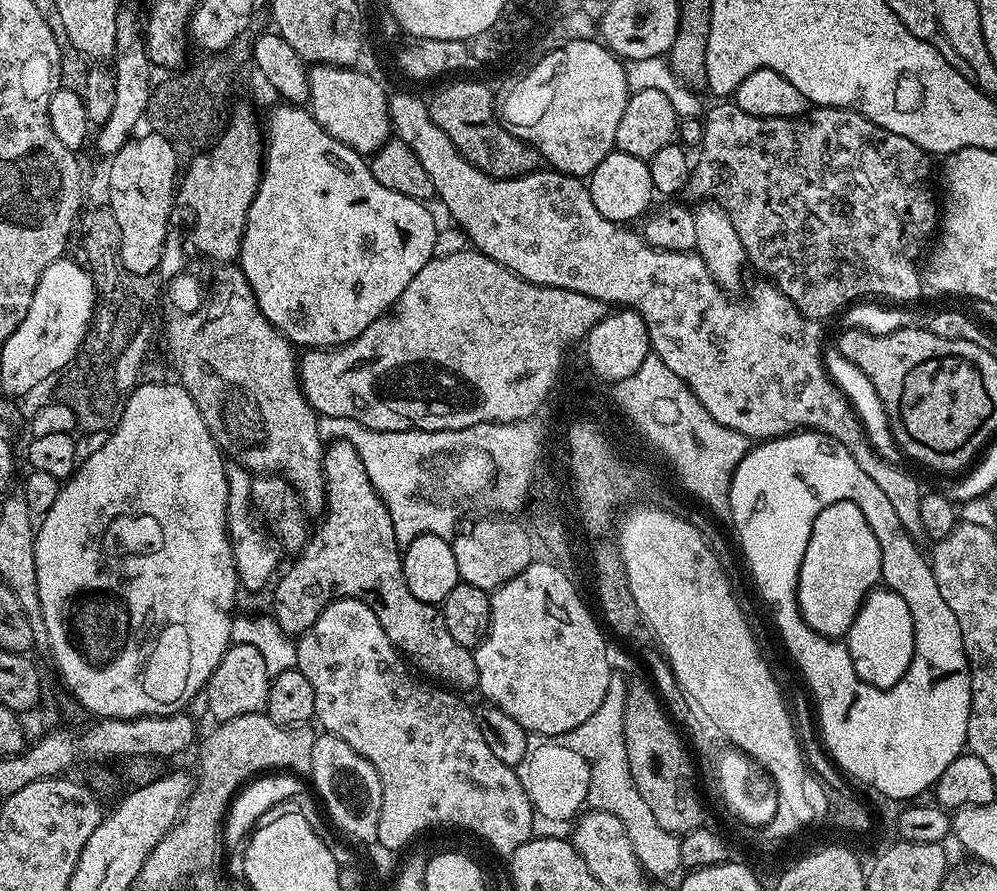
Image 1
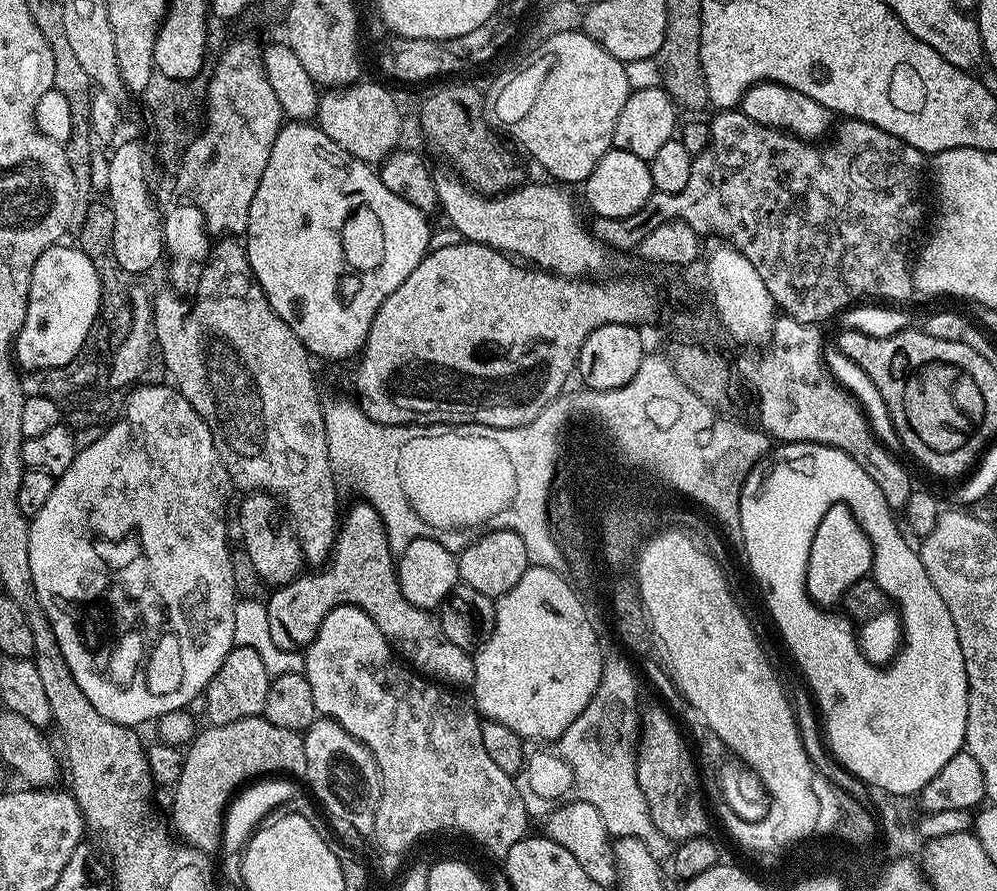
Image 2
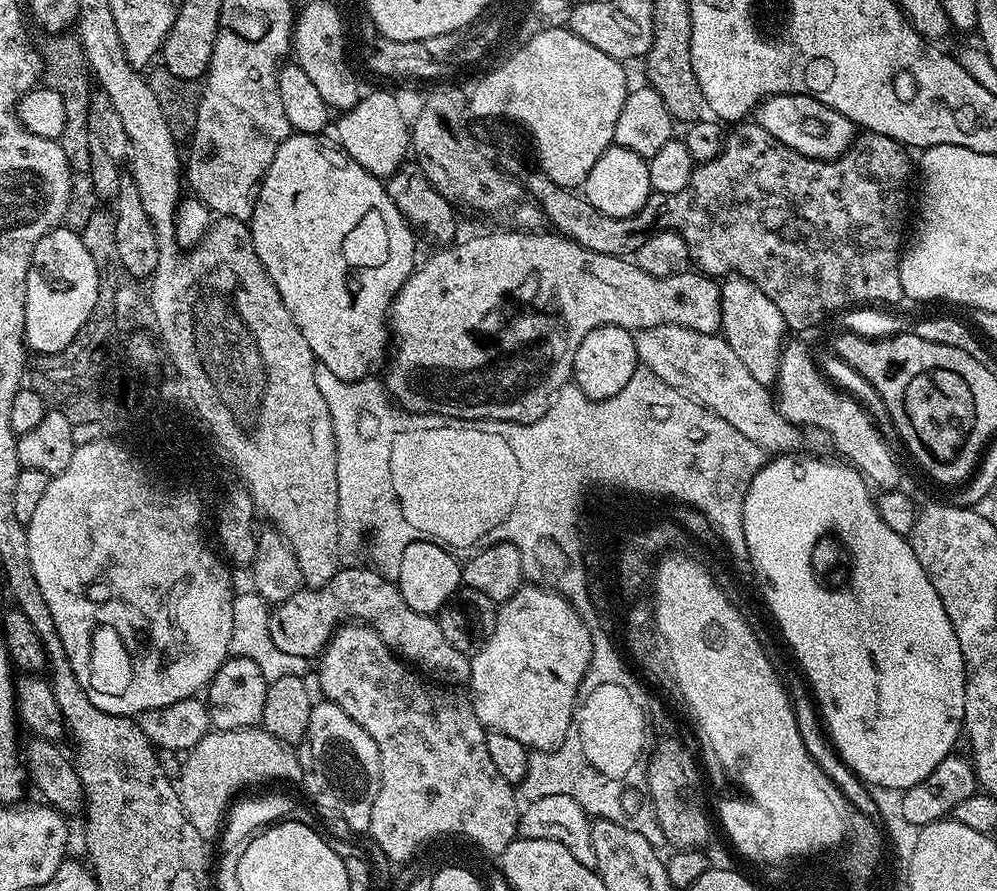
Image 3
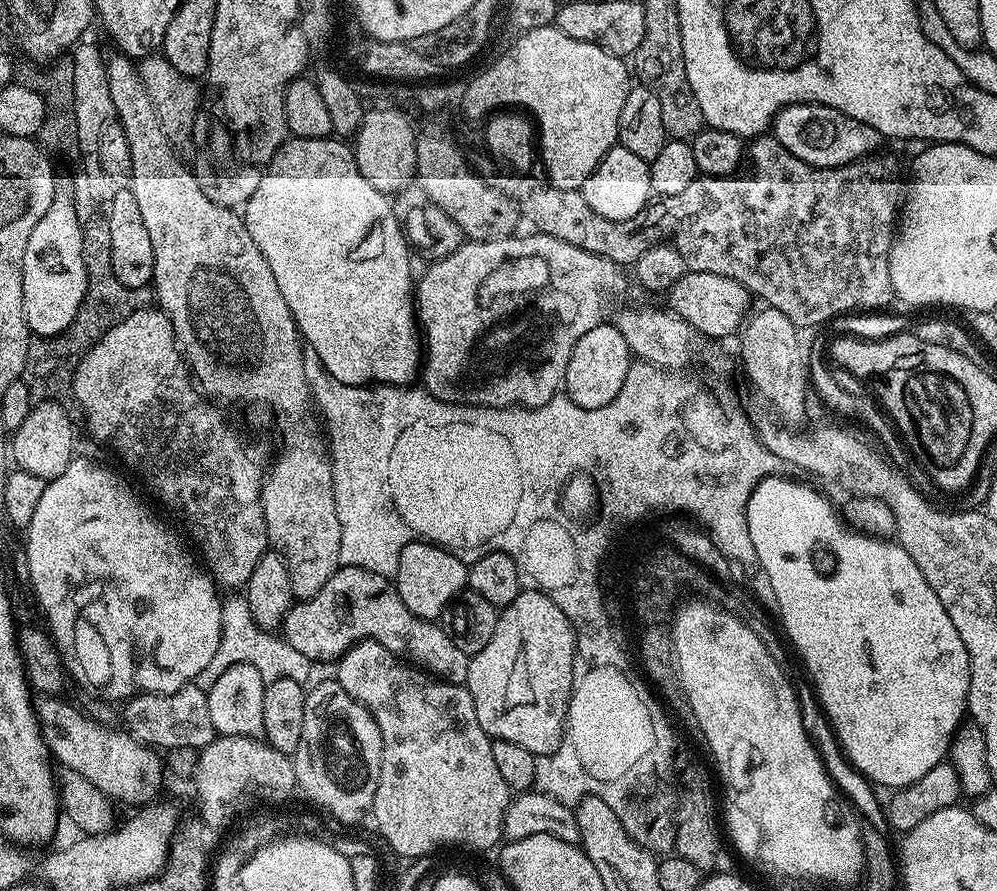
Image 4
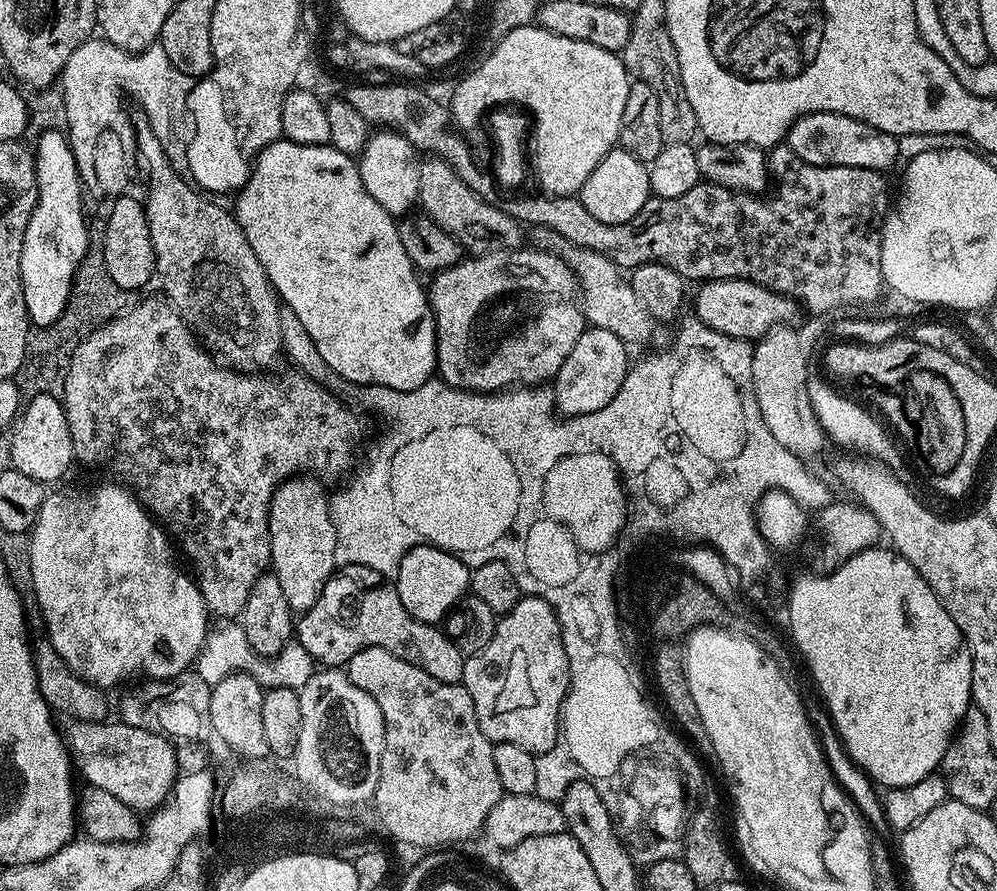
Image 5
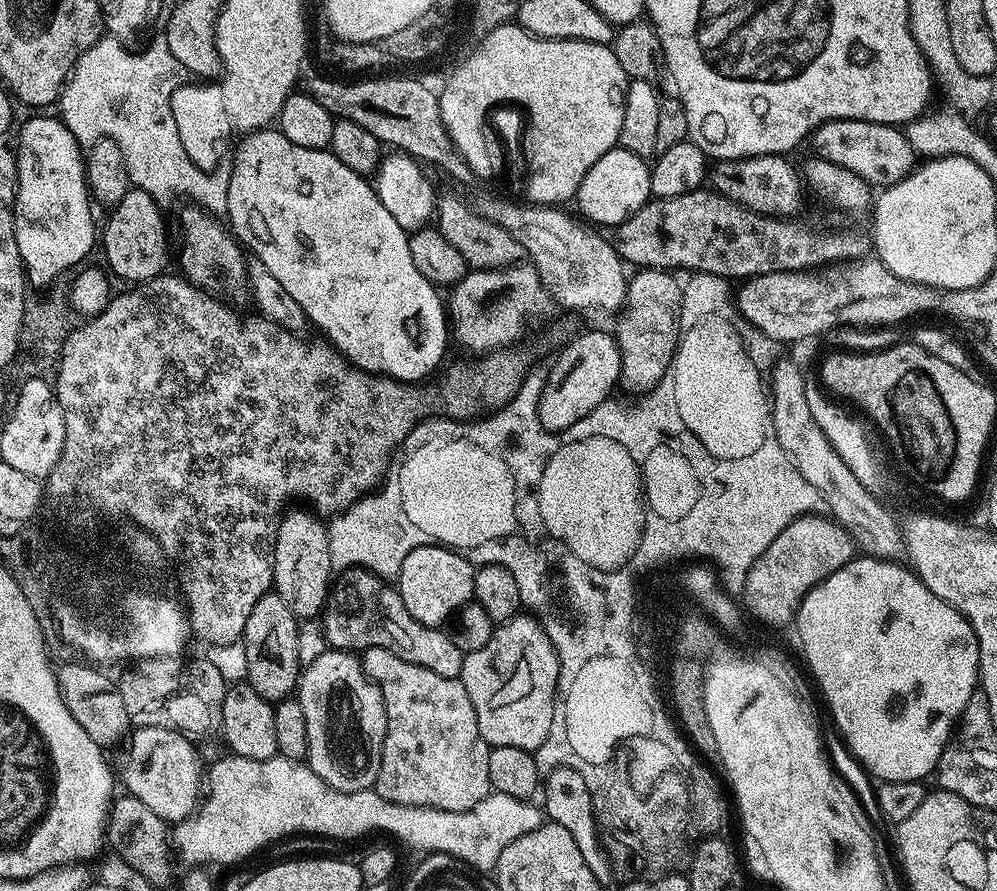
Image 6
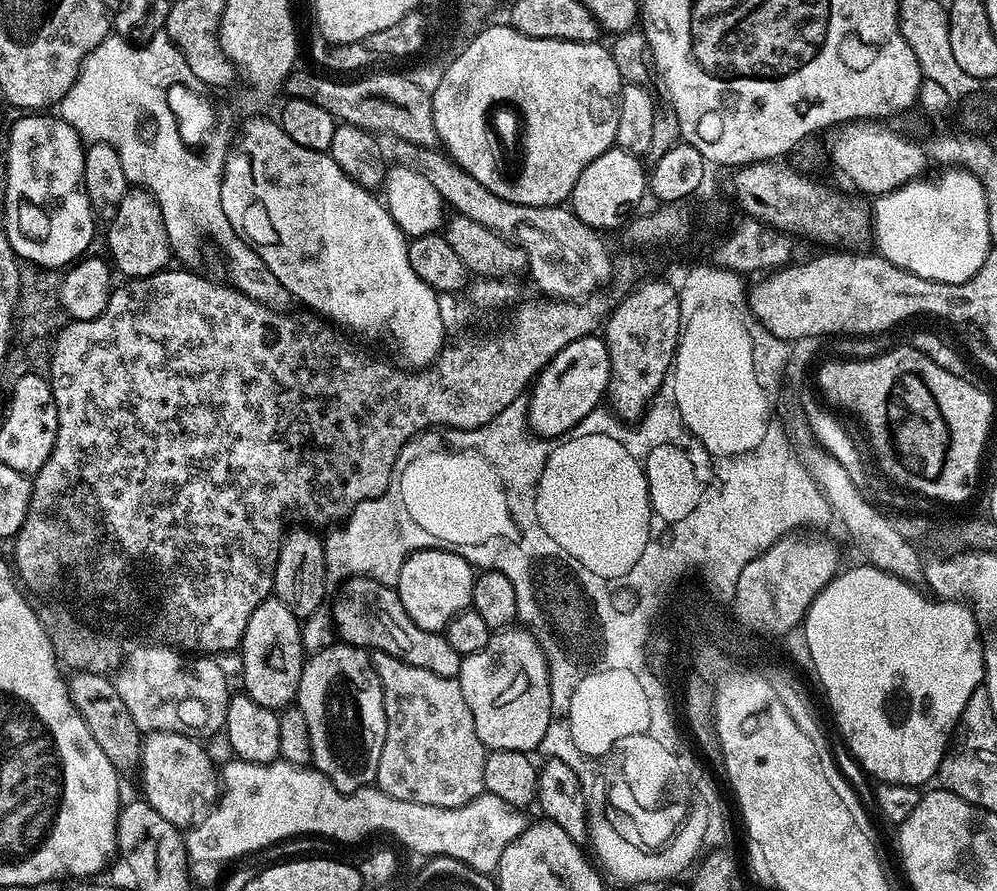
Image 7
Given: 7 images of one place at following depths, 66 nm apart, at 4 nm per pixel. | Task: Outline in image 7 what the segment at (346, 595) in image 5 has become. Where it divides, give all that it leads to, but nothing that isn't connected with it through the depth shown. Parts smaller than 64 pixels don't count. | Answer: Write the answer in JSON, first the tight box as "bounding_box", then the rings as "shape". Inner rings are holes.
{"bounding_box":[330,576,462,680],"shape":[[[354,576],[345,579],[339,588],[340,593],[337,594],[332,608],[330,607],[330,624],[334,632],[340,635],[337,637],[343,643],[352,644],[356,648],[367,646],[377,652],[385,652],[404,664],[422,670],[430,670],[430,674],[438,674],[442,678],[454,680],[459,677],[462,657],[458,654],[458,650],[453,650],[450,642],[446,642],[446,638],[441,633],[422,630],[422,626],[418,626],[414,622],[414,618],[410,618],[410,614],[406,614],[406,610],[400,601],[400,593],[396,591],[395,587],[380,584],[374,578],[367,576]]]}

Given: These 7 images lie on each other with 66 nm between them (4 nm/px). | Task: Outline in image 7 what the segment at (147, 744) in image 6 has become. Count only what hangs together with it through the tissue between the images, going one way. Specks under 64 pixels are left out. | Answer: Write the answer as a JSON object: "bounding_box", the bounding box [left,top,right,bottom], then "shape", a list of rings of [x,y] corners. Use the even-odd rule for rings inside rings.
{"bounding_box":[140,732,218,826],"shape":[[[150,732],[143,737],[140,746],[140,784],[144,787],[143,799],[147,800],[150,807],[158,810],[166,822],[177,826],[188,826],[197,819],[217,799],[218,796],[218,768],[212,764],[207,756],[205,745],[199,739],[183,732]]]}

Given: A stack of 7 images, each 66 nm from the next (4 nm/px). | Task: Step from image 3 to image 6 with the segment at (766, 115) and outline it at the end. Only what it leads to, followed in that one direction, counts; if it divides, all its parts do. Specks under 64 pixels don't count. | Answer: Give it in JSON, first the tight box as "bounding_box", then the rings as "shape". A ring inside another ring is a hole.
{"bounding_box":[810,120,918,186],"shape":[[[828,120],[824,124],[818,125],[810,133],[810,144],[811,140],[812,148],[816,151],[813,153],[817,157],[834,162],[838,166],[858,174],[869,186],[897,184],[903,176],[907,176],[912,171],[918,160],[910,144],[906,142],[903,131],[894,124],[879,124],[878,122],[866,122],[865,120]]]}

